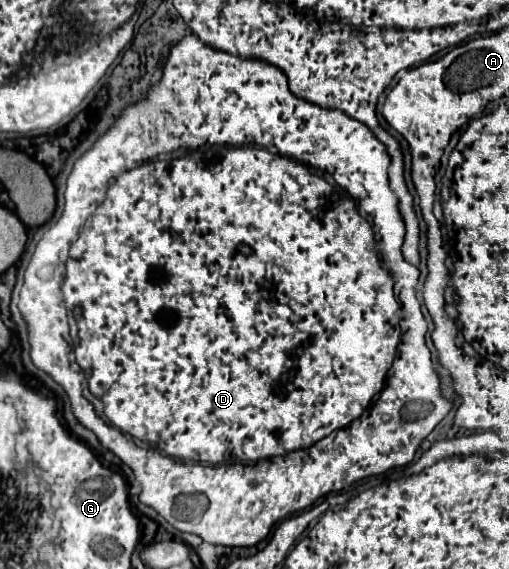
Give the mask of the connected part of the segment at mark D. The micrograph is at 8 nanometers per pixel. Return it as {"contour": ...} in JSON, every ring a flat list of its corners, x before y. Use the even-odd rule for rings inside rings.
{"contour":[[188,34,188,36,184,36,184,40,180,40,178,44,174,44,174,48,170,50,170,56,168,56,168,60,166,60,166,64,164,64,164,70,162,70,162,78,160,78,160,82,156,82,156,84,152,84,150,88,148,88,148,94,146,94,146,98,140,98,138,102,132,102,132,104,128,104,122,112,120,112,120,116,116,118,116,122,94,142,94,146,90,148,90,150,86,150,78,160,76,160,76,164,74,164,74,168,72,168,72,172,70,172,70,176,68,176,68,186,66,186,66,204,64,204,64,212,62,212,62,216,60,216,60,220,50,228,50,230,46,230,44,232,44,236,42,236,42,240,36,244,36,250,34,250,34,254,32,254,32,260,30,260,30,264,28,264,28,268,26,268,26,272,24,272,24,286,22,286,22,290,20,290,20,302,18,302,18,308,20,308,20,314,22,314,22,318,24,318,24,322,26,322,26,326,28,326,28,342,30,342,30,358,32,358,32,364,38,368,38,370,42,370,42,372,46,372,48,376,52,376,52,380,56,382,56,384,60,384,62,386,62,390,66,392,66,396,70,398,70,406,72,406,72,412,74,412,74,416,78,418,78,422,82,424,82,426,86,426,90,432,94,432,96,436,98,436,98,440,100,440,100,444,106,448,106,450,110,450,114,456,118,456,132,472,134,472,134,476,136,476,136,480,140,482,140,502,142,504,146,504,146,506,150,506,150,508,154,508,162,518,166,518,166,522,170,522,176,530,180,530,180,532,190,532,190,534,196,534,196,536,200,536,202,540,206,540,208,544,214,544,214,546,230,546,230,548,250,548,250,546,254,546,254,544,258,544,260,540,264,540,268,534,270,534,270,530,274,528,274,524,276,522,280,522,280,520,284,520,286,516,290,516,290,514,294,514,294,512,300,512,300,510,304,510,304,508,308,508,308,506,312,506,316,500,320,500,322,496,326,496,326,494,330,494,330,492,340,492,342,488,346,488,346,486,350,486,352,482,356,482,356,480,362,480,362,478,366,478,366,476,374,476,378,474,382,474,386,472,386,470,390,470,392,468,396,468,396,466,404,466,404,464,408,464,408,462,412,462,412,458,414,458,414,454,416,454,416,450,418,450,418,446,420,446,420,442,436,428,436,424,450,412,450,408,452,408,452,400,450,398,446,398,446,396,442,396,442,390,440,390,440,376,438,376,438,372,434,370,434,364,432,364,432,354,430,354,430,348,426,346,426,332,428,332,428,322,426,322,426,318,424,318,424,314,422,314,422,304,420,304,420,300,418,300,418,296,416,296,416,290,418,290,418,278,420,278,420,270,416,268,416,266,412,266,412,264,408,264,406,260,404,260,404,256,402,256,402,244,404,244,404,234,406,234,406,228,404,228,404,220,402,220,402,214,400,214,400,210,398,210,398,198,396,198,396,194,392,192,392,188,390,188,390,182,388,182,388,166,390,166,390,156,388,156,388,152,386,152,386,146,374,136,374,132,370,132,370,128,366,128,364,124,360,124,358,120,354,120,354,118,350,118,350,116,346,116,344,112,338,112,338,110,328,110,328,108,318,108,316,104,310,104,310,102,306,102,306,100,298,100,292,92,290,92,290,88,288,88,288,80,286,80,286,74,280,70,280,68,274,68,272,64,264,64,264,60,246,60,246,58,240,58,240,56,234,56,234,54,226,54,226,52,222,52,222,50,216,50,216,48,212,48,212,46,208,46,208,44,204,44,196,34],[256,146,276,146,278,148,278,152,280,154,284,154,284,156,278,156,278,154,272,154,272,152,268,152,266,148,256,148],[178,150,190,150,190,152,186,152,184,156,178,156,178,158,168,158,168,160,154,160,154,158,158,158,158,156,162,156,162,154,172,154,172,152,178,152],[314,170,326,170,326,172,330,172,332,176,334,176,334,180,342,186,332,186,328,180,324,180,320,174,316,174],[388,370,394,370,394,374,388,378,388,382,386,382,386,374,388,374],[86,382,88,382,88,390,96,396,96,398,100,398,100,402,104,404,104,410,102,410,102,414,104,414,104,418,112,424,112,426,116,426,118,430,114,430,110,424,106,424,106,420,102,418,102,416,98,416,96,414,96,410,92,408,92,404,82,396,82,388,86,386],[378,394,378,400,374,402,374,406,372,408,368,408,370,406,370,402,372,402,372,398],[124,434,130,434,132,438,138,438,138,440,144,440,144,442,148,442,152,448,156,448,156,450,152,450,152,448,140,448,140,446,136,446,134,442,128,442,128,438,124,436]]}

